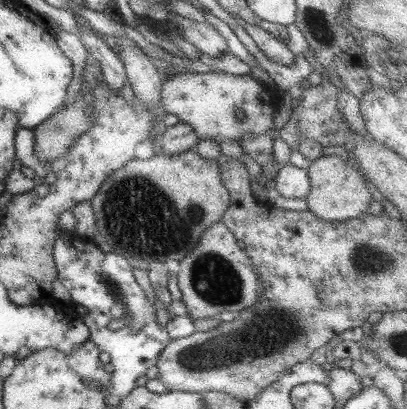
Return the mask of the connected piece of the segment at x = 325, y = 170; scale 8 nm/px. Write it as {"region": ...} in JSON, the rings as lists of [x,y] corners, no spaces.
{"region":[[[321,156],[310,162],[306,169],[309,181],[309,194],[305,198],[307,210],[315,217],[326,221],[341,222],[356,219],[368,212],[372,197],[367,190],[358,165],[343,161],[339,156]]]}

